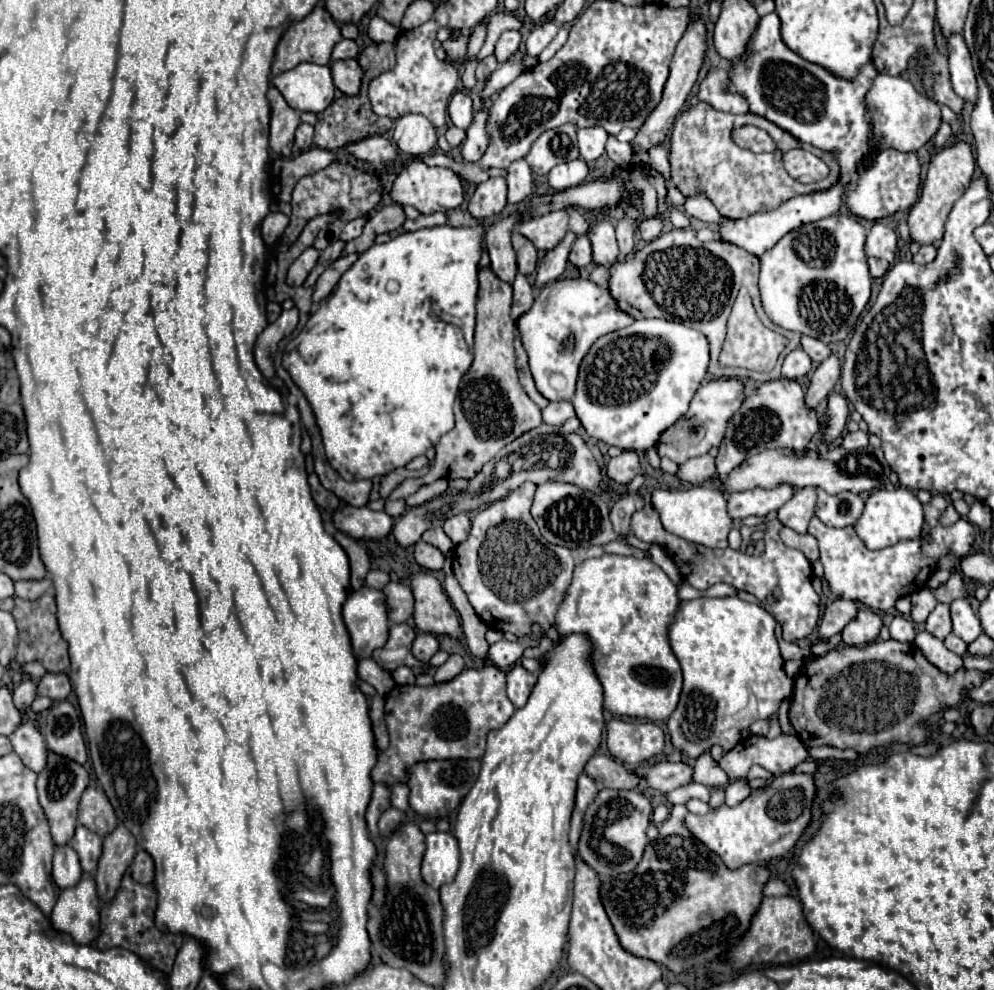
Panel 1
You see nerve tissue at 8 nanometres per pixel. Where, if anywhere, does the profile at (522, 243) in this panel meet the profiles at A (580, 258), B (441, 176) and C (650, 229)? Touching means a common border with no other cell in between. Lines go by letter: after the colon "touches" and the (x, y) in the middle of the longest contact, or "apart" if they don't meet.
A: apart
B: apart
C: apart

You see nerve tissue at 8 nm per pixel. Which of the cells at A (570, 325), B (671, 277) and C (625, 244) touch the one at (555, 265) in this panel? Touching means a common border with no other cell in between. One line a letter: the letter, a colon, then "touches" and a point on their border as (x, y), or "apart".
A: touches (548, 282)
B: apart
C: apart

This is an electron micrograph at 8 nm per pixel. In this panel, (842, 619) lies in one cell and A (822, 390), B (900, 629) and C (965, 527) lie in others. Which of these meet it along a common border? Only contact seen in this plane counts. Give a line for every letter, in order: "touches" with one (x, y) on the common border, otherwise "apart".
A: apart
B: apart
C: touches (849, 599)

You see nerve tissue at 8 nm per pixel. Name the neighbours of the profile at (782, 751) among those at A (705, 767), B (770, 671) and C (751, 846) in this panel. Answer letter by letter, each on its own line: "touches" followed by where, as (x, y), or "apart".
A: touches (724, 771)
B: touches (733, 746)
C: touches (784, 772)

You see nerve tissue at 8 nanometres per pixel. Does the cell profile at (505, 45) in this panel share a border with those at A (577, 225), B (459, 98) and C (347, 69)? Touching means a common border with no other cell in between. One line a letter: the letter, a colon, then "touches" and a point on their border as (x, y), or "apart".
A: apart
B: apart
C: apart

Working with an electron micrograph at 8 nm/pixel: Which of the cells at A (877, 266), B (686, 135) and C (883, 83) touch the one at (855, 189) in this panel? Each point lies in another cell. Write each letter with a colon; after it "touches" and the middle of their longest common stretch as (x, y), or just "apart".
A: apart
B: touches (800, 140)
C: touches (872, 124)

